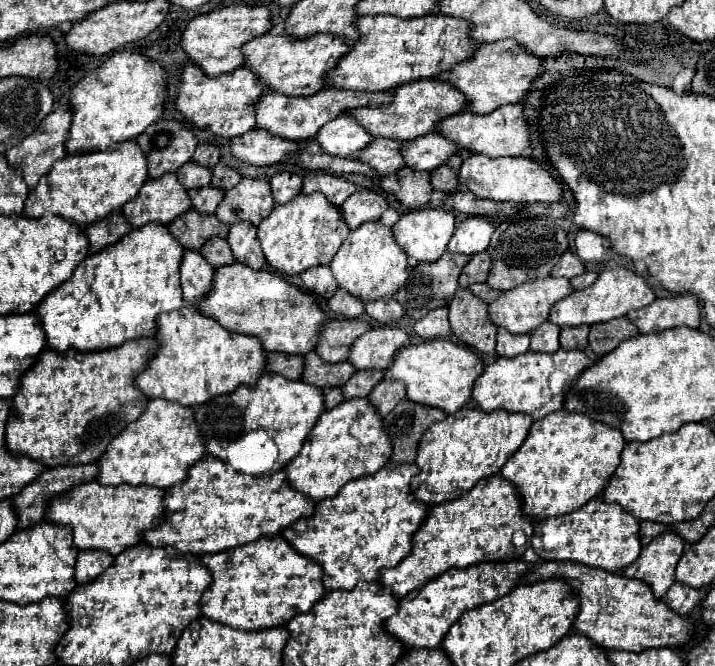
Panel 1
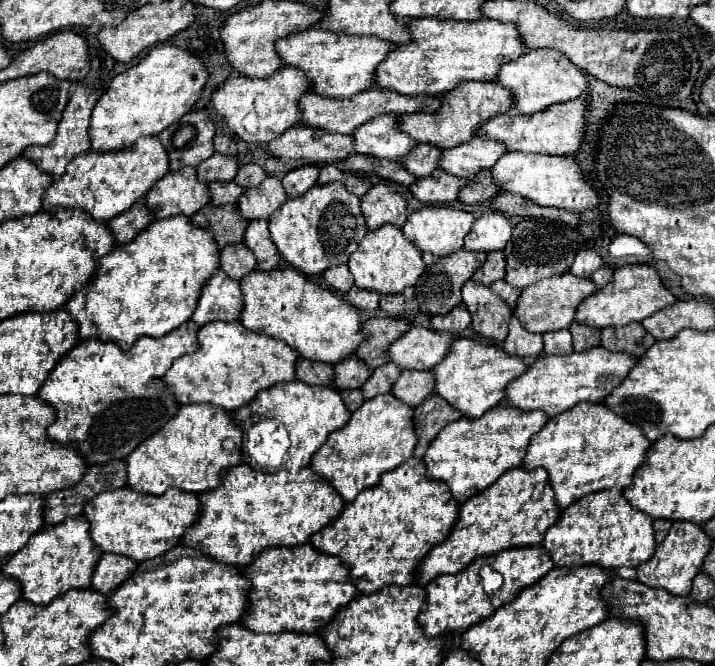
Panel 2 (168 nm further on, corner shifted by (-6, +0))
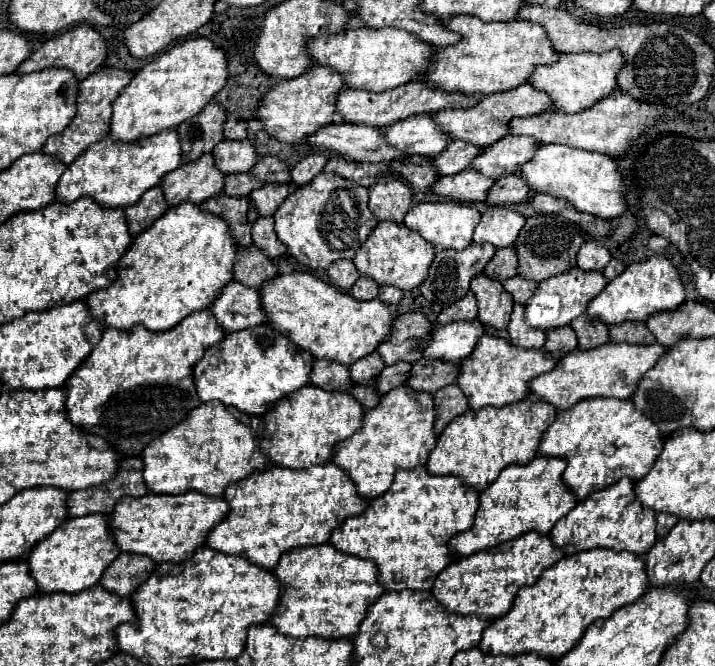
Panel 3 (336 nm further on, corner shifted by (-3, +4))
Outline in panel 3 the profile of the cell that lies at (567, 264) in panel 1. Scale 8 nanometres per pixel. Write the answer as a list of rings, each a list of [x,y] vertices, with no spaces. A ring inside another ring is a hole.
[[[596,240],[584,242],[584,246],[578,252],[578,266],[582,270],[604,270],[604,266],[610,262],[610,252]]]

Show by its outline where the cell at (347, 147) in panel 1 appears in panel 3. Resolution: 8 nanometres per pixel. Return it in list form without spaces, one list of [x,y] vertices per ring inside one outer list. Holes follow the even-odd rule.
[[[420,114],[420,118],[408,118],[408,122],[396,122],[382,128],[388,142],[408,154],[420,154],[434,158],[446,150],[452,138],[434,122],[432,114]]]

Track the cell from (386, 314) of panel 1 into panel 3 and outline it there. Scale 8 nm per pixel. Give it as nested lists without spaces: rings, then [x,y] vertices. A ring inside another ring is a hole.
[[[380,286],[380,294],[378,298],[386,304],[398,304],[402,298],[402,290],[394,288],[394,286]]]

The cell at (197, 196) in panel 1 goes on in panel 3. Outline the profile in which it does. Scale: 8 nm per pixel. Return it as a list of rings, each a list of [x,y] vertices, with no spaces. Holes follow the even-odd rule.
[[[242,172],[242,174],[228,174],[226,176],[226,186],[224,192],[228,192],[230,196],[248,196],[252,190],[264,186],[262,180],[258,180],[256,176]]]

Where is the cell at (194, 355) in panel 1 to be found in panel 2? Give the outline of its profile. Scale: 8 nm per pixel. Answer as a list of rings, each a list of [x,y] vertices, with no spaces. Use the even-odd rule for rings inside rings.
[[[221,320],[207,322],[197,328],[197,350],[177,358],[173,362],[173,366],[167,370],[163,382],[165,382],[165,388],[173,394],[173,398],[179,404],[205,402],[205,404],[213,404],[213,406],[219,406],[219,408],[225,408],[227,412],[231,412],[231,410],[251,402],[251,398],[259,390],[267,390],[275,382],[295,380],[293,366],[295,366],[297,358],[299,356],[295,356],[295,352],[291,352],[291,348],[285,342],[269,338],[259,332],[251,332],[251,330],[243,328],[239,322],[221,322]]]

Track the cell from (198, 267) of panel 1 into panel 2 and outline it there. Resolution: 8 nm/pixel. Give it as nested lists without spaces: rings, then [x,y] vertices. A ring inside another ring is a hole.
[[[217,270],[201,290],[201,296],[197,300],[197,308],[191,316],[195,324],[201,326],[201,322],[213,322],[213,320],[225,320],[233,322],[239,316],[241,310],[241,290],[239,282],[227,278],[223,270]]]

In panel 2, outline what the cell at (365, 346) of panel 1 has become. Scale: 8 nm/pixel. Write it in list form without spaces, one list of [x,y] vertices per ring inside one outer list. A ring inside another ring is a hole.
[[[411,326],[401,338],[387,346],[387,356],[401,370],[429,370],[429,366],[443,360],[449,342],[453,342],[453,334]]]

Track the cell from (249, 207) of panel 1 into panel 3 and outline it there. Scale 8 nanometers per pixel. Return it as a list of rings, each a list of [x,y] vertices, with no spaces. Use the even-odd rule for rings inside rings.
[[[264,184],[260,190],[254,190],[250,194],[256,210],[260,216],[272,216],[278,206],[288,198],[290,186],[286,184]]]

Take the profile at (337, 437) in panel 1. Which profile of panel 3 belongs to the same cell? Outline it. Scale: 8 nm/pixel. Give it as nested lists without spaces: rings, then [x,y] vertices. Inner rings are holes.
[[[406,384],[398,386],[384,394],[374,410],[364,414],[364,426],[360,430],[336,446],[332,462],[348,472],[364,498],[378,498],[392,486],[398,468],[426,466],[438,440],[434,422],[436,410],[432,394],[416,392]]]

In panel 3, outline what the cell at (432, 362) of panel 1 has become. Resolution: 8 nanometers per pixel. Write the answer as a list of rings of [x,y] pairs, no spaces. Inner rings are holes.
[[[484,336],[478,342],[474,354],[460,364],[456,382],[464,390],[472,410],[482,410],[484,406],[500,408],[524,400],[530,394],[530,380],[550,372],[556,364],[558,360],[554,356],[548,356],[546,350],[524,350],[512,346],[500,336]]]

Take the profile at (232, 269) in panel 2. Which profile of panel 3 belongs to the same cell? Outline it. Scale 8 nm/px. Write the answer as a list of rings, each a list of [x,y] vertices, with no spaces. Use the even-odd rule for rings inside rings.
[[[248,246],[238,252],[238,260],[234,266],[234,280],[238,280],[240,284],[260,290],[264,282],[272,280],[276,274],[278,268],[274,266],[272,258],[262,254],[256,246]]]

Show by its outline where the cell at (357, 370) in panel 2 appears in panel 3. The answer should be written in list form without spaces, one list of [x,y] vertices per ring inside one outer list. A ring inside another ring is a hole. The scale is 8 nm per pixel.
[[[370,354],[368,358],[362,358],[360,362],[350,366],[350,374],[354,384],[374,384],[376,376],[380,376],[380,370],[384,370],[384,360],[380,354]]]

